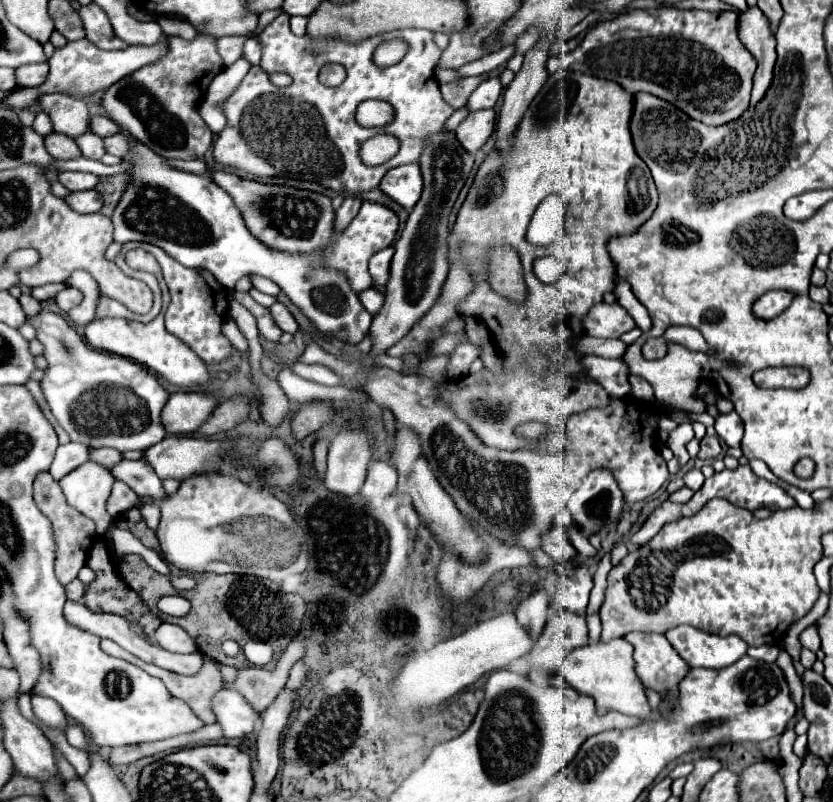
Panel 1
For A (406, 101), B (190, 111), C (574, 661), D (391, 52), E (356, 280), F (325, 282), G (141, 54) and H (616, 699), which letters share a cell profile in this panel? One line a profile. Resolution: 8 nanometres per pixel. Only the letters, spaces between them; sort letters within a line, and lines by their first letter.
A
B
C H
D
E
F
G

